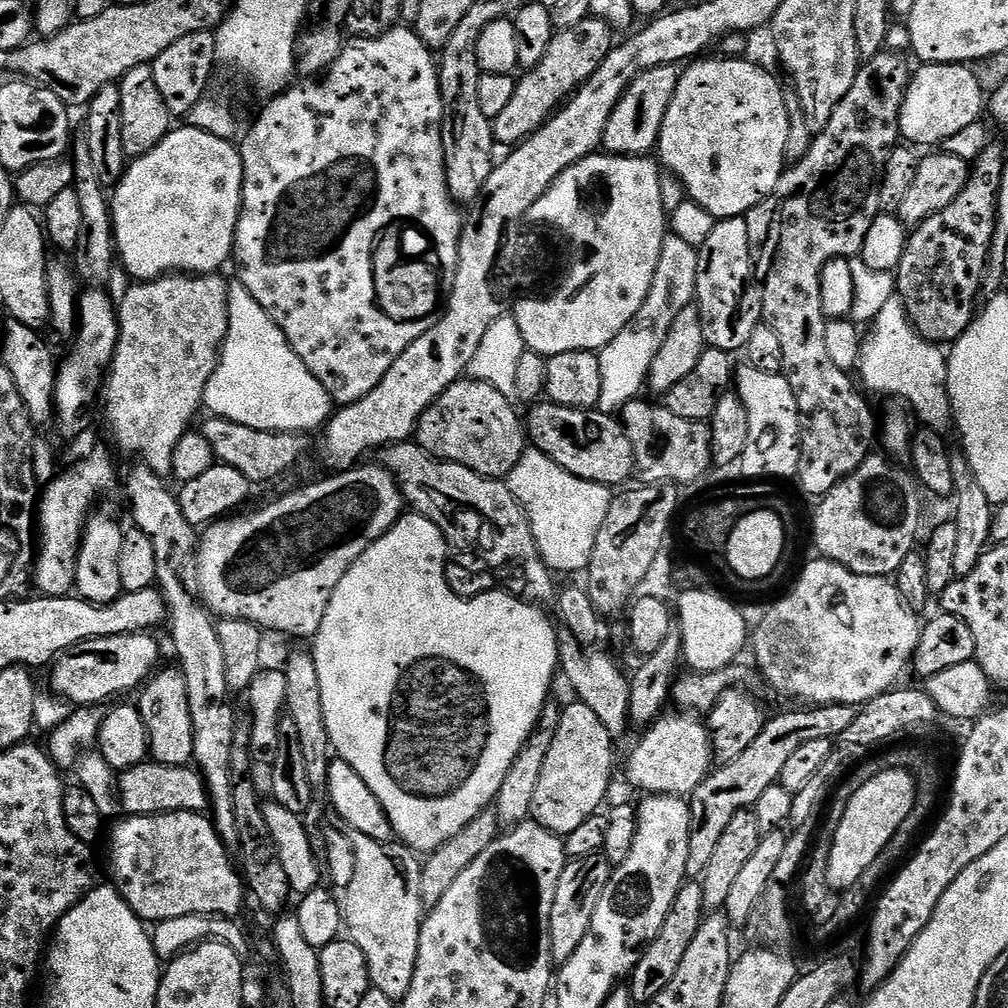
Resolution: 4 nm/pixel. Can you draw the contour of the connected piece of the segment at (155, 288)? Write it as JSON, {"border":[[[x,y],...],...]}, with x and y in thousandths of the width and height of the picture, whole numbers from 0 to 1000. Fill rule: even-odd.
{"border":[[[168,272],[158,274],[155,278],[131,280],[117,306],[119,330],[111,352],[111,360],[105,369],[105,384],[101,389],[101,397],[107,400],[107,425],[115,432],[115,440],[121,447],[132,448],[133,451],[139,452],[135,453],[138,459],[143,460],[160,474],[170,469],[173,442],[177,442],[180,435],[191,424],[190,416],[193,415],[194,408],[199,408],[204,383],[218,361],[218,346],[222,344],[222,336],[226,330],[226,288],[228,285],[227,279],[222,279],[220,275],[221,273],[218,272]]]}

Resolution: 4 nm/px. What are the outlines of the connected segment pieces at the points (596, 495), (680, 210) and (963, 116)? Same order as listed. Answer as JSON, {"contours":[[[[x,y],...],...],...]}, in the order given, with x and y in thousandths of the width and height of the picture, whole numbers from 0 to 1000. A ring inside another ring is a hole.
{"contours":[[[[530,443],[520,447],[514,462],[506,466],[502,479],[521,508],[538,558],[552,569],[578,568],[585,550],[589,550],[589,534],[593,534],[593,526],[597,526],[597,517],[605,506],[608,485],[558,466],[554,458],[542,454],[542,450]]],[[[679,198],[665,212],[665,226],[674,233],[660,233],[657,240],[657,252],[653,252],[653,268],[649,268],[649,280],[645,280],[645,292],[641,300],[633,304],[633,312],[609,331],[609,335],[597,346],[594,346],[595,366],[597,367],[597,391],[591,405],[597,411],[607,413],[618,410],[620,403],[632,396],[640,388],[649,355],[669,323],[669,315],[677,312],[690,296],[692,280],[692,245],[704,234],[709,215],[696,208],[690,201]]],[[[918,63],[912,64],[913,68],[904,72],[901,88],[893,106],[893,134],[902,144],[913,143],[936,144],[938,137],[950,133],[957,125],[969,122],[973,118],[972,110],[977,110],[978,93],[970,85],[970,77],[966,77],[963,66],[954,63]]]]}

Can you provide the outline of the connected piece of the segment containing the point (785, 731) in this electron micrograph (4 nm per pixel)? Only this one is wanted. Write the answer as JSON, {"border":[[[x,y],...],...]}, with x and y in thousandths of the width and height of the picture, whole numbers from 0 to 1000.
{"border":[[[814,698],[799,703],[799,706],[778,706],[767,714],[765,711],[759,717],[756,728],[752,728],[752,732],[744,736],[744,740],[734,751],[703,766],[696,780],[687,786],[687,826],[685,845],[681,851],[684,870],[697,870],[720,818],[728,813],[728,808],[749,803],[757,786],[773,775],[780,755],[787,750],[788,744],[792,744],[792,740],[796,740],[798,736],[808,736],[811,732],[828,735],[835,728],[835,724],[846,719],[850,708],[850,703],[843,698]]]}

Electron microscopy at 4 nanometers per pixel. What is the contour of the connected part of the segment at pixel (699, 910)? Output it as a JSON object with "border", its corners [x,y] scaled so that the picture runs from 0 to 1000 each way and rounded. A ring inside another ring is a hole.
{"border":[[[680,875],[669,891],[669,899],[665,899],[665,907],[661,907],[661,915],[657,915],[657,923],[653,923],[651,930],[636,943],[633,958],[629,958],[621,973],[628,997],[642,998],[649,994],[649,990],[653,990],[653,986],[657,986],[657,982],[661,982],[661,978],[665,978],[688,927],[692,927],[692,919],[696,919],[699,908],[696,879],[693,875]]]}

